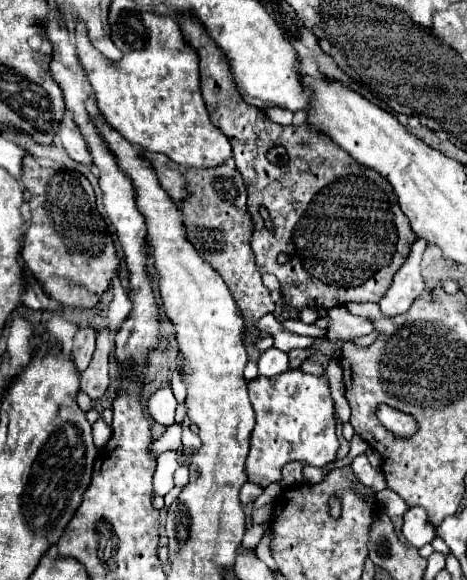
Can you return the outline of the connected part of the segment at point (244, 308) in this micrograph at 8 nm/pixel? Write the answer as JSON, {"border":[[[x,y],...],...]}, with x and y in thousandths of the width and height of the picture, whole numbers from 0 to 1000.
{"border":[[[473,283],[460,290],[400,290],[400,341],[383,352],[383,366],[392,372],[392,390],[400,414],[413,421],[422,438],[456,459],[456,466],[482,483],[490,493],[507,531],[525,552],[525,579],[520,593],[546,593],[559,583],[550,569],[555,548],[589,534],[589,524],[576,510],[576,500],[559,486],[559,469],[546,459],[546,441],[533,424],[537,407],[537,376],[529,369],[529,328],[512,293],[499,283]]]}

